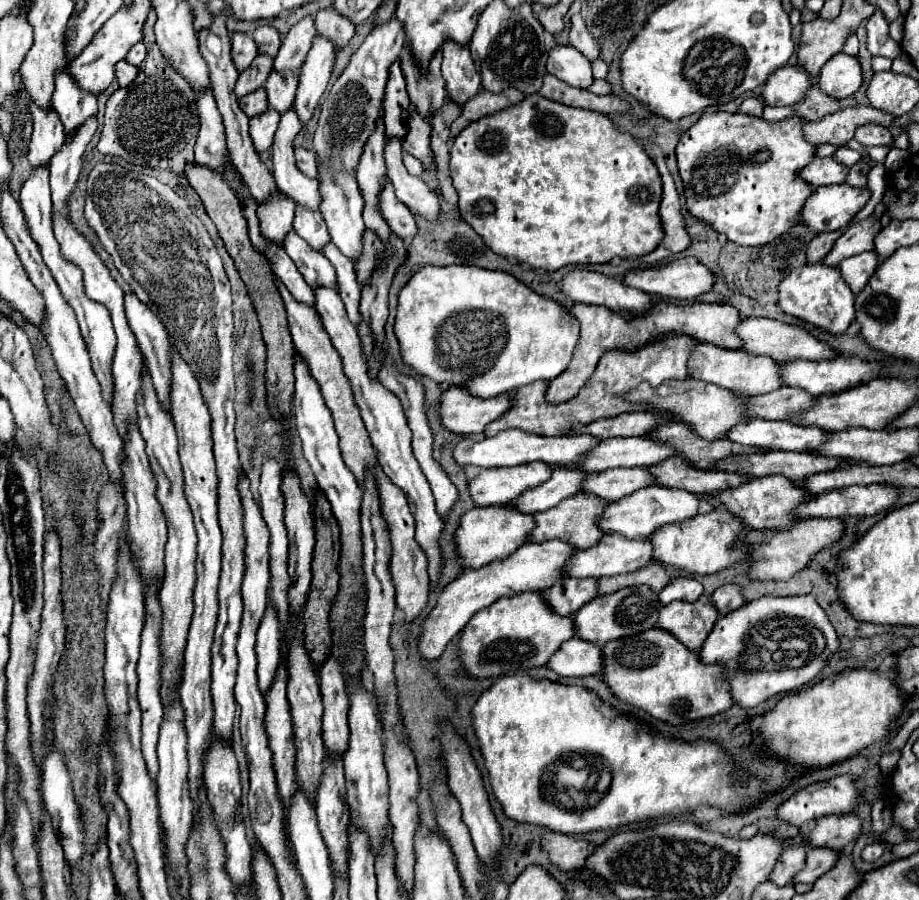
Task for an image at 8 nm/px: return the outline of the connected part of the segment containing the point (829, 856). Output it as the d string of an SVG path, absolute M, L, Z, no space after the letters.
M809 848L807 858L805 858L805 868L795 874L793 882L813 884L819 876L829 872L835 862L837 862L837 852L835 850L823 850L823 848L813 850L813 848Z

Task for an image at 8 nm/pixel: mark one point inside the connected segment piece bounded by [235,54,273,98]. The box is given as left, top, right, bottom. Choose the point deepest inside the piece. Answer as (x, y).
(254, 77)

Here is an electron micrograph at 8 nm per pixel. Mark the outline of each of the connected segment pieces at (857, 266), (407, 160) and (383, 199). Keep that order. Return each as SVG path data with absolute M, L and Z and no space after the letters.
M863 252L863 254L855 254L851 258L845 258L839 266L839 272L841 272L843 280L847 282L847 286L853 290L853 294L859 294L863 290L863 286L867 284L867 280L873 276L877 264L879 262L877 262L875 252Z
M403 152L403 164L405 164L407 172L409 172L409 174L413 174L413 176L421 176L421 174L425 172L423 164L421 164L415 156L411 156L409 152Z
M387 182L381 192L379 192L379 212L385 218L385 222L389 224L391 230L397 230L397 234L401 234L401 238L413 238L413 234L417 232L417 224L415 218L411 214L411 210L397 200L393 186Z

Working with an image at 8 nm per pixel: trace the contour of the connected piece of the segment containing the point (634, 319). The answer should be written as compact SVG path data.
M659 300L653 306L653 310L647 310L645 314L637 314L637 316L627 316L627 318L617 312L613 314L613 310L609 310L605 306L573 304L567 308L567 312L579 320L581 338L577 342L577 350L573 352L573 360L571 360L569 368L565 370L565 374L561 374L561 378L555 378L547 386L545 400L549 404L561 404L561 402L575 398L579 394L579 390L585 386L585 382L591 378L601 356L607 350L639 350L645 344L649 344L657 338L665 338L669 334L689 336L693 340L709 342L709 344L715 344L721 348L739 348L741 346L741 340L735 334L735 328L741 322L741 316L733 306L725 306L725 304L695 302L695 304L677 306L677 304Z

